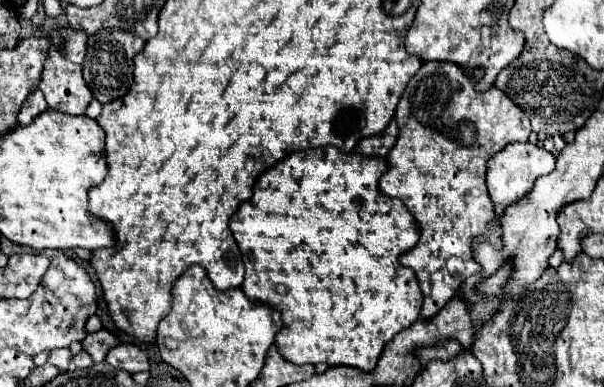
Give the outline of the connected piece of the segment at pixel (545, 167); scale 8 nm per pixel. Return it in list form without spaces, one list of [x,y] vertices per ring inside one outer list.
[[[509,143],[503,151],[493,155],[487,165],[487,187],[497,215],[503,215],[509,205],[523,199],[535,185],[535,179],[551,173],[553,169],[555,169],[555,157],[547,149],[533,143]]]

